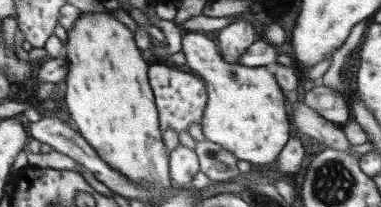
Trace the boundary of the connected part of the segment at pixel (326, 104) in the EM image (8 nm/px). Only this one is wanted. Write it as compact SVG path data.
M314 86L305 91L303 103L314 109L322 118L338 126L351 120L350 111L347 109L343 97L329 87Z

